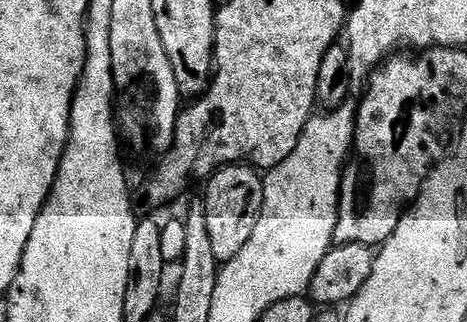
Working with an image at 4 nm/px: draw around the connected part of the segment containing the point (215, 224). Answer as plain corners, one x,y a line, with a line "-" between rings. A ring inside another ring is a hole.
247,164
224,166
207,179
202,205
206,216
206,232
210,232
210,244
214,247
217,263
228,262
250,240
254,224
264,203
264,178

